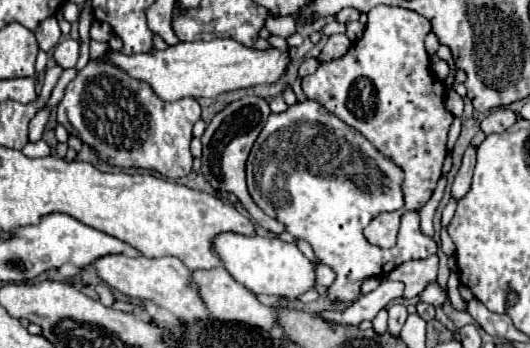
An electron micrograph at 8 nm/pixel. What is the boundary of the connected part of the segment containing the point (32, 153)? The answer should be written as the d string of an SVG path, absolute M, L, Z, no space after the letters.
M41 139L41 141L37 141L37 143L27 143L27 147L23 149L23 153L29 155L29 157L47 157L47 155L51 153L51 149L49 149L49 145Z

